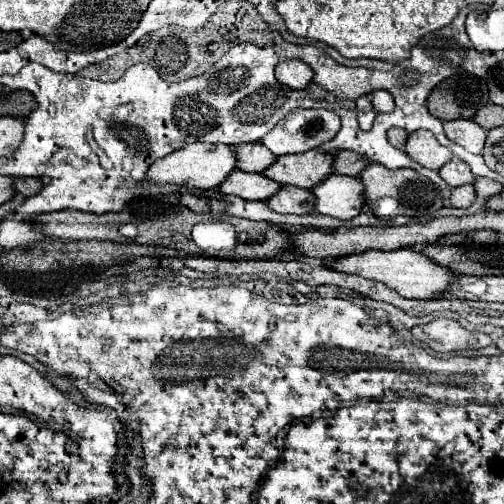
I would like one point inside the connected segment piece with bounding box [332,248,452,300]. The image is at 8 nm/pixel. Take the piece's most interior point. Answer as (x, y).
(410, 273)

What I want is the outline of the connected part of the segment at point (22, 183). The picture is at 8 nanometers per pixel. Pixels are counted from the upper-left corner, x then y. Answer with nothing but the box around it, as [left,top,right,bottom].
[14,178,42,196]

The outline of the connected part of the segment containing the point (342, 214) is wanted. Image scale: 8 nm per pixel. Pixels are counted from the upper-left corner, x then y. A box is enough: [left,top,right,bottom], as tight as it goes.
[314,174,364,220]

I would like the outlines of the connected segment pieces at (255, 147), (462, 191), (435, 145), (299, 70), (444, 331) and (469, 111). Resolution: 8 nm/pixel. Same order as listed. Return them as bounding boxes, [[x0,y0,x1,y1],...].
[[234,144,276,174],[450,184,476,208],[406,130,452,170],[276,60,314,90],[414,318,492,352],[428,74,488,120]]

